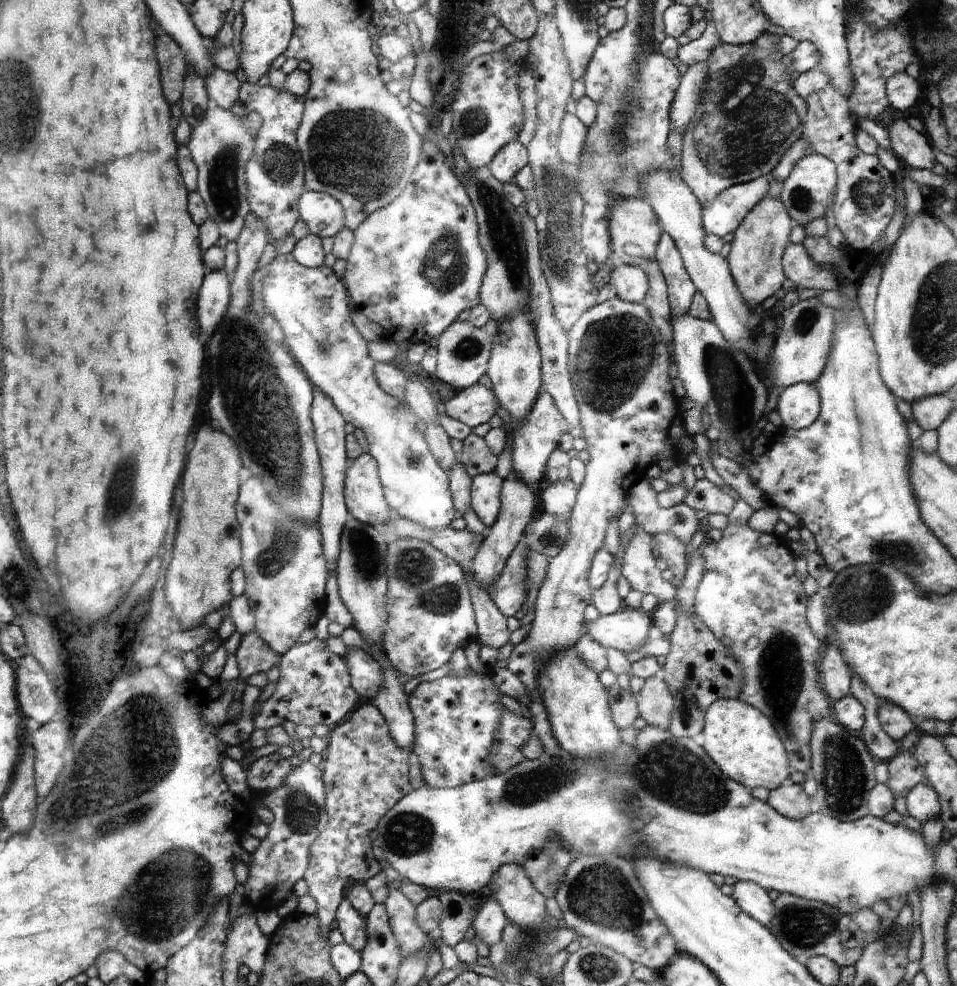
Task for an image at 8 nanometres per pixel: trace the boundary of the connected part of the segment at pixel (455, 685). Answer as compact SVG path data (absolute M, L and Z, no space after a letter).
M468 668L462 676L446 675L433 682L421 682L409 695L409 707L416 721L416 739L412 755L419 761L425 784L432 788L457 787L479 781L496 774L490 760L497 746L497 730L501 726L504 705L499 700L498 684L494 684L490 674L478 674Z

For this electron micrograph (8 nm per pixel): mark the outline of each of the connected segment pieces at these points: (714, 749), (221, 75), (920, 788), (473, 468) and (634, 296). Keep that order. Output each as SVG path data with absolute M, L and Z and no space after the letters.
M739 698L715 700L704 714L702 734L704 734L703 748L721 767L722 772L727 773L735 781L745 785L750 790L758 788L758 786L768 788L768 790L778 788L790 776L791 764L788 764L789 753L786 752L784 742L778 736L777 729L766 718L765 713L754 708L754 705L746 704Z
M215 67L212 74L207 77L207 86L210 96L226 110L231 110L240 100L242 82L234 72Z
M918 783L906 794L908 814L924 823L926 820L936 820L940 814L940 799L930 785Z
M470 433L463 441L463 450L456 453L456 461L464 466L470 478L476 475L495 472L497 465L496 456L488 448L484 437Z
M617 263L611 269L611 280L616 296L632 303L643 302L648 292L648 276L641 267Z

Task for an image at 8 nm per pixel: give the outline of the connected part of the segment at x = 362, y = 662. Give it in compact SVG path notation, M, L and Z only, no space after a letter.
M354 646L348 647L344 657L352 677L353 688L358 688L358 692L362 692L361 697L364 701L373 702L376 692L384 684L382 665L364 649Z

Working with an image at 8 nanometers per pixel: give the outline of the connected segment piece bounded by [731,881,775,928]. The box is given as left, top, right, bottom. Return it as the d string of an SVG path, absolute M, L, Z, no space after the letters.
M738 881L733 888L731 897L737 901L741 909L769 928L775 906L768 896L768 891L752 881Z

